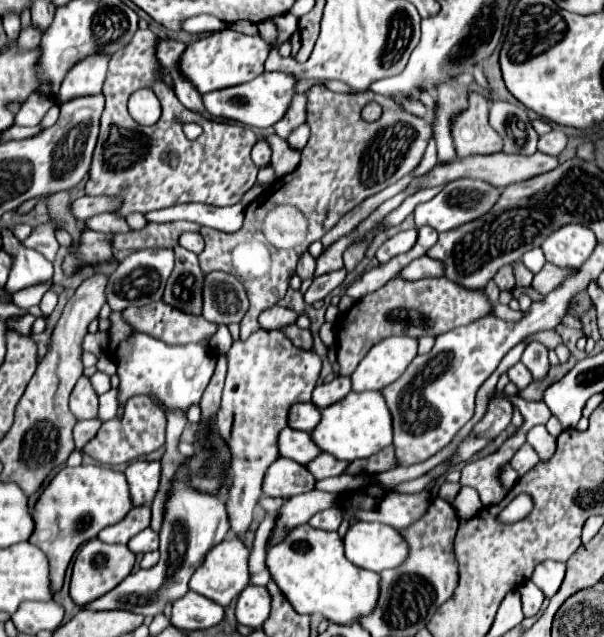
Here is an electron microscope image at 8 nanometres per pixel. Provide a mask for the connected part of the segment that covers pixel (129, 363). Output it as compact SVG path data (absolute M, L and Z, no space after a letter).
M120 313L110 315L110 341L112 341L112 353L116 355L118 365L118 377L120 377L120 409L122 413L124 401L128 401L134 395L150 395L154 393L168 409L182 409L186 411L190 405L200 403L200 397L204 389L210 383L210 377L214 373L216 357L214 353L208 353L206 341L196 345L166 345L150 335L136 333L126 325Z

